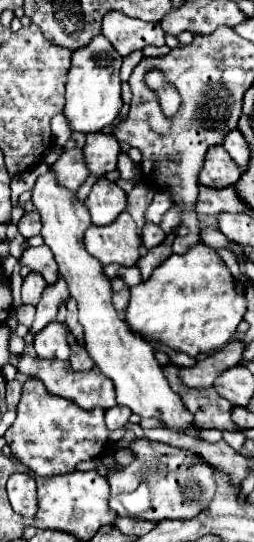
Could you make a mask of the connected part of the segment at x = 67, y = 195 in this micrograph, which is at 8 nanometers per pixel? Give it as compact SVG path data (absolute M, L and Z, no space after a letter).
M51 167L37 179L33 187L33 205L43 221L41 237L45 245L53 251L53 257L59 265L59 273L65 277L71 297L77 301L79 323L85 329L85 347L93 357L95 365L113 381L117 391L117 405L129 407L139 417L157 417L165 421L171 429L187 429L189 435L197 437L195 429L191 427L193 419L189 417L189 411L181 405L177 393L171 391L161 371L161 365L153 355L151 343L131 333L127 323L121 321L119 313L111 303L111 279L103 273L103 265L93 255L89 255L83 245L83 235L91 225L91 217L85 203L77 197L77 193L57 183L55 171Z

